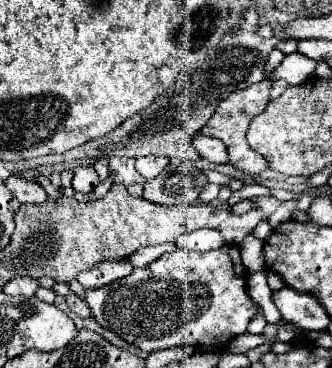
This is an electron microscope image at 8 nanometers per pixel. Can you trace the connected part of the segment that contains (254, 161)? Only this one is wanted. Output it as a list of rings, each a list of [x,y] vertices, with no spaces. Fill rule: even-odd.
[[[260,81],[260,83],[254,83],[252,87],[248,89],[240,89],[240,91],[234,91],[228,99],[224,99],[216,113],[210,117],[210,121],[202,127],[202,135],[210,135],[210,137],[216,137],[216,139],[222,139],[228,147],[228,157],[230,157],[230,165],[242,169],[242,171],[248,171],[248,173],[260,173],[264,169],[268,169],[268,163],[262,155],[254,153],[248,143],[246,143],[246,129],[250,125],[250,121],[254,119],[254,115],[262,113],[268,105],[268,93],[270,93],[270,87],[272,87],[272,81]]]

